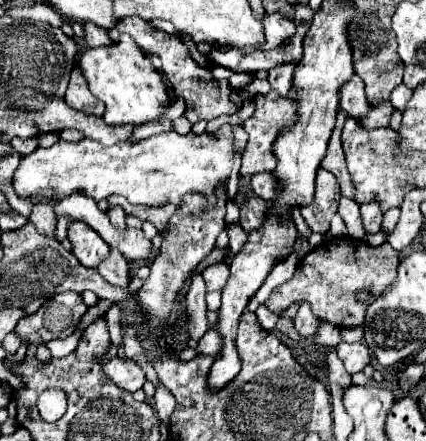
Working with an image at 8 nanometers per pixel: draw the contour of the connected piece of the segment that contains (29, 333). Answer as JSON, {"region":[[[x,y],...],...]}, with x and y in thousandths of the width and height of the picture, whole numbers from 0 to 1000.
{"region":[[[155,660],[127,669],[85,710],[56,719],[38,737],[38,751],[70,778],[160,764],[169,760],[183,723],[202,710],[202,701],[207,692],[192,683],[188,664]]]}

